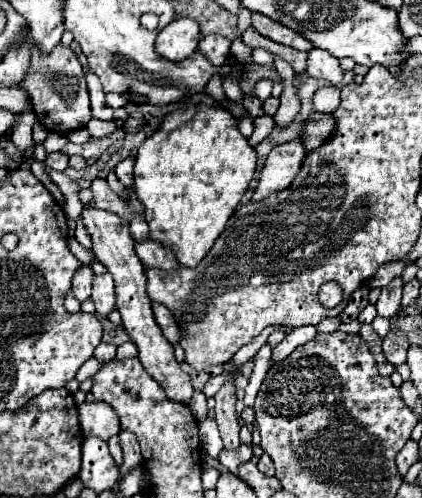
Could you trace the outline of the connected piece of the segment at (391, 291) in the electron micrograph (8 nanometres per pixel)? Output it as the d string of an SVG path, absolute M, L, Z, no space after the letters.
M400 277L395 278L391 284L387 284L387 288L383 288L383 290L381 290L381 296L379 296L377 304L375 304L375 308L377 308L379 316L389 318L389 316L393 316L393 314L399 310L402 291L403 280L401 280Z

